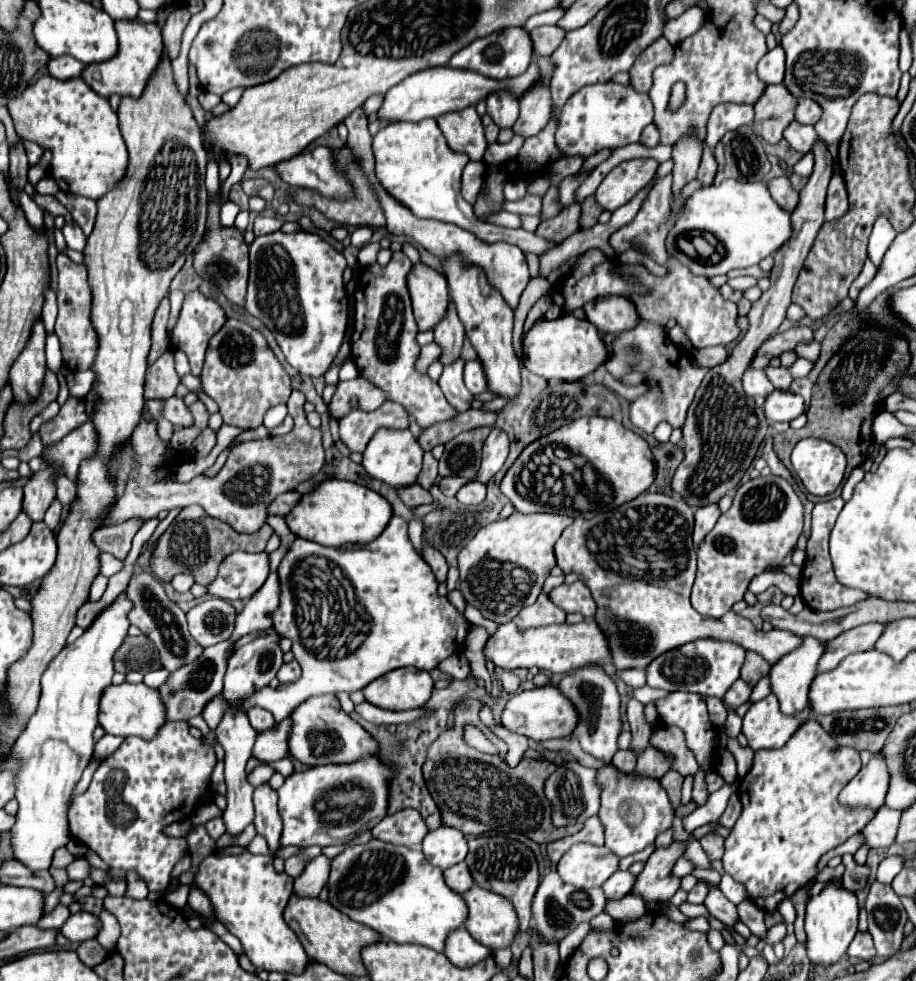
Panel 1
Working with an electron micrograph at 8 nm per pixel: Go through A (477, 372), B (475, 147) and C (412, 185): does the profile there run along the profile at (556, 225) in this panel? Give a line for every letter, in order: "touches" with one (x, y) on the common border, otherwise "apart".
A: apart
B: apart
C: touches (543, 237)

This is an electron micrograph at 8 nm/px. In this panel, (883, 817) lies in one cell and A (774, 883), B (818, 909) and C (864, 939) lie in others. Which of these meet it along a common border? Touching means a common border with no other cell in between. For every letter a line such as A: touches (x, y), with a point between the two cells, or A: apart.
A: touches (865, 824)
B: apart
C: apart

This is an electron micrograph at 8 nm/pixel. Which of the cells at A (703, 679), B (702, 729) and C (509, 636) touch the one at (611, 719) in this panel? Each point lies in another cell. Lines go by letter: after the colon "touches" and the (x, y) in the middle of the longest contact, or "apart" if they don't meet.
A: apart
B: apart
C: touches (583, 667)

